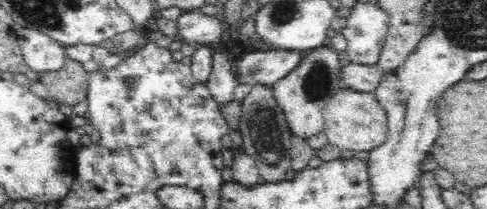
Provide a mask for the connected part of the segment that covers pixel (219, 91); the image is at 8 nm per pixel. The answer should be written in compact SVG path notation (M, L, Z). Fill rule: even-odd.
M214 52L212 54L212 71L209 80L206 82L209 92L219 104L231 102L234 99L234 90L237 86L235 71L232 68L230 56L225 52Z

